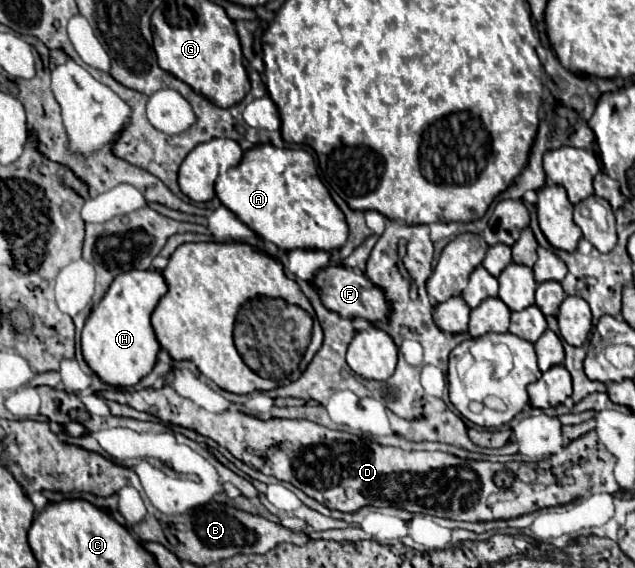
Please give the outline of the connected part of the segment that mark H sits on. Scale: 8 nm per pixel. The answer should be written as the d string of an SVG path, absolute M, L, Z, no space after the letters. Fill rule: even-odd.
M131 269L117 275L105 297L93 307L81 333L81 351L101 381L115 387L131 387L151 373L161 345L149 317L165 293L167 283L161 271Z

